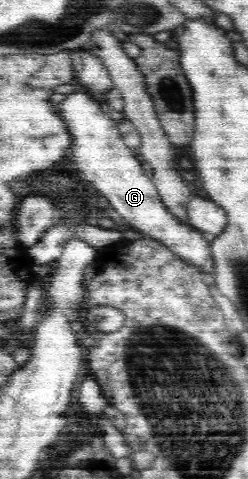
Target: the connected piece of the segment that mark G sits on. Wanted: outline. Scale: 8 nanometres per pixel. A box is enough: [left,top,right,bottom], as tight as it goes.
[56,91,214,275]

